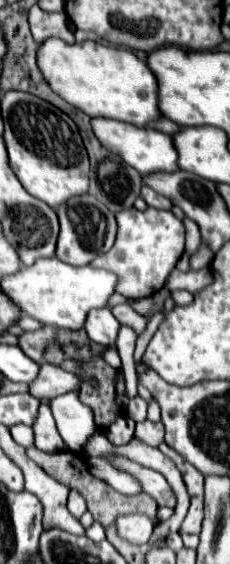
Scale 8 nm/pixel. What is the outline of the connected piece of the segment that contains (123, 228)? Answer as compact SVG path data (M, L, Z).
M129 208L117 214L117 240L113 248L95 258L91 266L111 270L119 276L119 288L117 292L127 296L127 298L145 298L153 296L165 286L167 276L175 268L179 256L185 250L185 228L183 222L171 212L171 210L157 210L157 208L147 208L147 210L137 210Z

